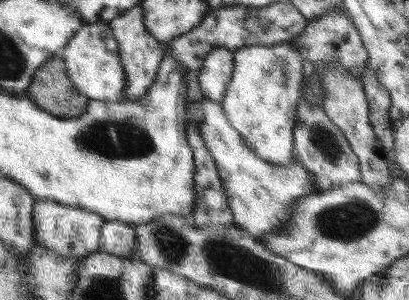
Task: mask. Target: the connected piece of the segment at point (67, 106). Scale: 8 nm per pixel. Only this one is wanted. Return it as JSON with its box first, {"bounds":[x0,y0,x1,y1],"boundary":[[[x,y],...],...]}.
{"bounds":[26,55,91,118],"boundary":[[[55,55],[33,73],[26,93],[39,108],[60,118],[77,118],[83,115],[91,100],[81,96],[69,79],[65,61]]]}

